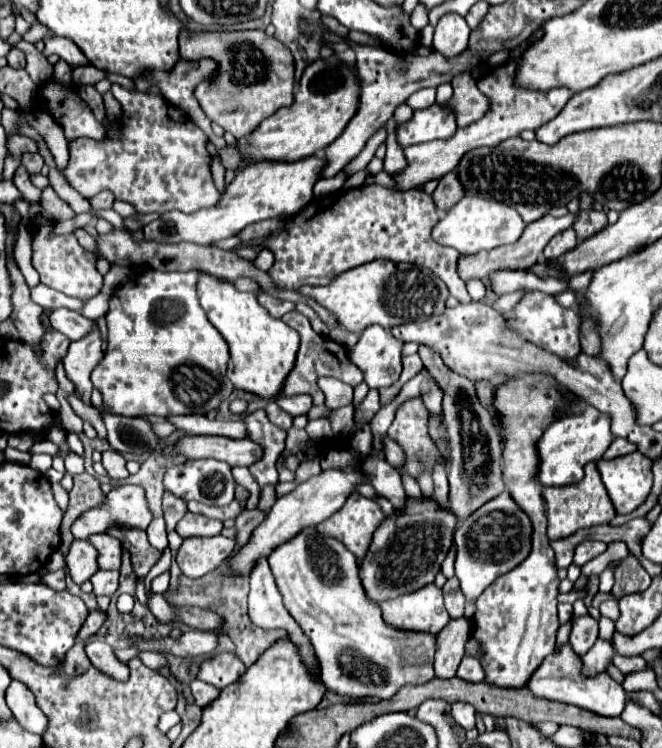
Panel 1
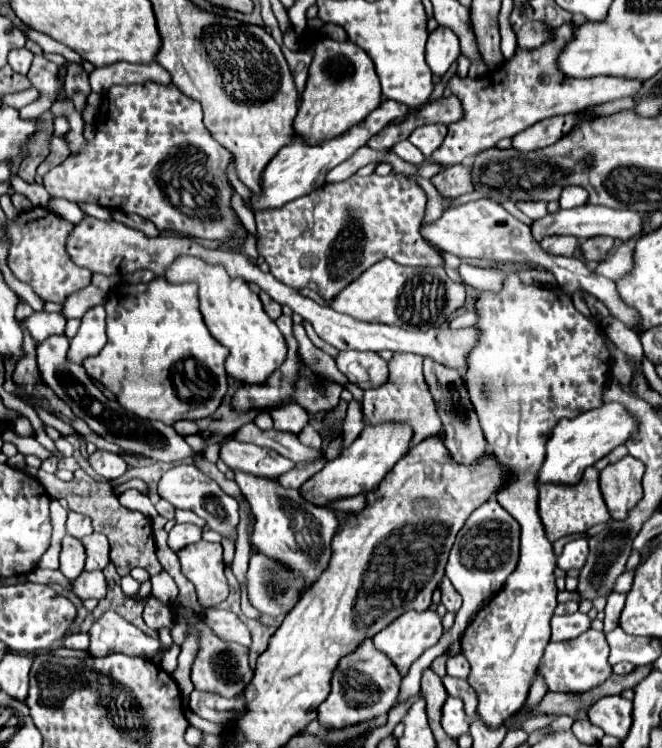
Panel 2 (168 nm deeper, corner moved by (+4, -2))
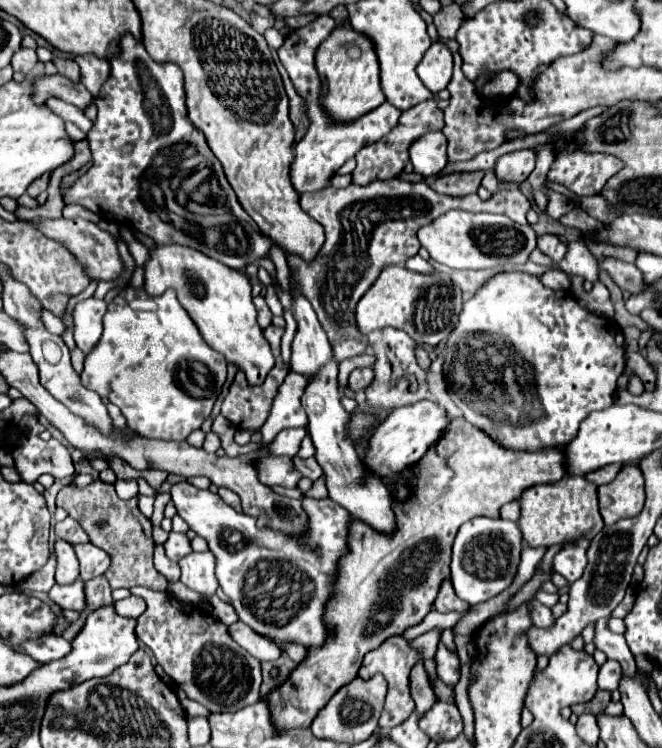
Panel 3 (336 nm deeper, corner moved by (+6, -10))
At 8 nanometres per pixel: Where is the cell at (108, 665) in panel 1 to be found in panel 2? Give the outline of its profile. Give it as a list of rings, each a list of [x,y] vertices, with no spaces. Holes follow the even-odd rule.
[[[83,632],[71,634],[63,640],[63,646],[73,648],[73,650],[87,650],[89,648],[89,634],[83,634]]]

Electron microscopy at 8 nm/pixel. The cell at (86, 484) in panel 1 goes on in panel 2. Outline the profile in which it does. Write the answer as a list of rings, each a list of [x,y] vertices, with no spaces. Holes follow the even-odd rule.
[[[81,468],[75,472],[73,480],[61,482],[55,474],[47,474],[45,470],[39,470],[37,480],[49,490],[49,496],[55,500],[65,498],[69,502],[69,510],[85,514],[91,518],[95,532],[101,532],[107,536],[111,544],[111,562],[115,564],[119,576],[127,576],[131,568],[141,566],[145,568],[151,576],[155,576],[161,570],[161,564],[155,556],[155,542],[153,542],[153,530],[151,530],[151,520],[139,512],[131,512],[123,508],[117,500],[117,496],[111,492],[109,482],[97,482],[91,476],[87,476]]]

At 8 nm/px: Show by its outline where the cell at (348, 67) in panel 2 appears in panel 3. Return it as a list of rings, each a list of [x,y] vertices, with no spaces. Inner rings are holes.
[[[349,22],[337,24],[317,50],[317,72],[323,82],[321,102],[335,120],[355,120],[385,102],[379,80],[379,60],[369,36],[353,30]]]

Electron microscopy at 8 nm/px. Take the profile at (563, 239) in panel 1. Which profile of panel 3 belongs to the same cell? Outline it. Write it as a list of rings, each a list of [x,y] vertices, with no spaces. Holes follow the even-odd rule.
[[[543,234],[543,236],[539,236],[539,238],[537,238],[537,248],[539,248],[543,254],[547,254],[553,262],[559,262],[559,260],[565,256],[565,252],[567,252],[567,246],[565,246],[557,236],[553,236],[553,234]]]

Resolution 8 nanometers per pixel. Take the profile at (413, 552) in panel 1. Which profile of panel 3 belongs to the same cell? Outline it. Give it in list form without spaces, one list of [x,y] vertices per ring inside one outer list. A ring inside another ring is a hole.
[[[463,416],[453,418],[439,444],[433,444],[433,448],[429,448],[425,454],[425,460],[421,460],[421,488],[417,490],[417,496],[413,496],[409,504],[393,504],[399,532],[393,532],[393,536],[381,536],[367,524],[353,520],[353,532],[349,532],[349,556],[341,558],[337,592],[333,594],[333,600],[325,612],[325,622],[329,628],[333,628],[333,632],[321,648],[309,648],[307,660],[303,660],[291,672],[289,680],[281,688],[273,690],[267,698],[277,728],[295,728],[301,724],[309,726],[329,698],[341,686],[357,678],[361,660],[367,652],[379,648],[379,644],[383,644],[387,638],[399,636],[403,630],[419,624],[431,612],[441,580],[449,578],[451,548],[461,524],[475,516],[499,518],[499,508],[507,502],[513,502],[525,488],[543,482],[559,482],[565,474],[567,458],[563,448],[543,448],[539,452],[505,448],[481,428],[469,424]]]

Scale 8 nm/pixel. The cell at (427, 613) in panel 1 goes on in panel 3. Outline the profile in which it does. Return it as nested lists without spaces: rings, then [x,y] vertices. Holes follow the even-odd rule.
[[[393,636],[389,640],[385,640],[379,648],[371,650],[365,658],[363,658],[363,664],[361,664],[361,670],[359,670],[359,678],[363,680],[369,680],[373,678],[375,674],[383,674],[389,688],[387,688],[387,700],[385,700],[385,708],[381,712],[381,718],[379,718],[379,728],[381,730],[391,730],[395,726],[399,726],[403,720],[407,720],[411,716],[411,712],[415,710],[415,704],[411,700],[411,694],[409,694],[409,672],[413,668],[413,664],[421,660],[421,656],[417,656],[417,652],[413,648],[409,648],[407,640],[401,638],[401,636]]]

